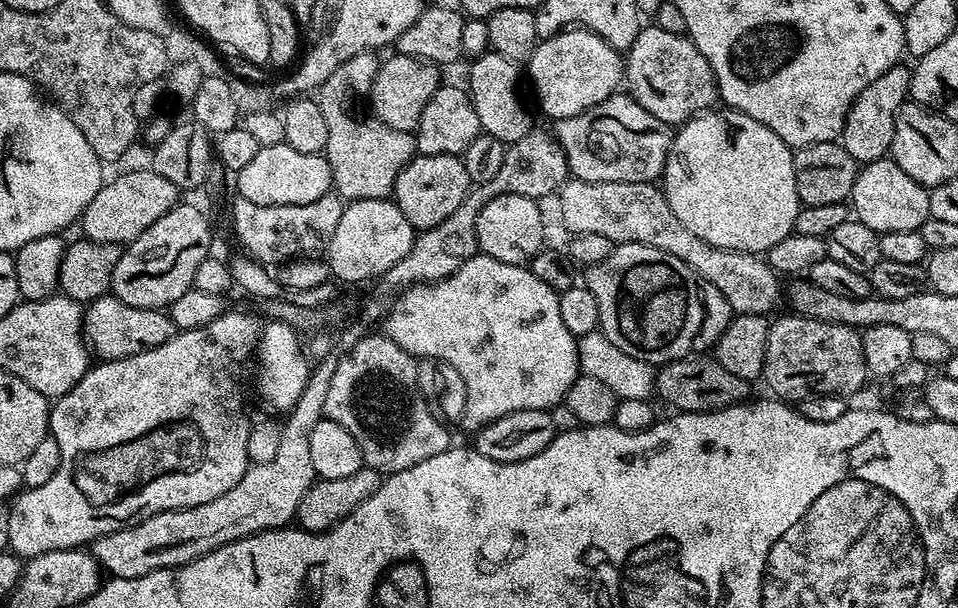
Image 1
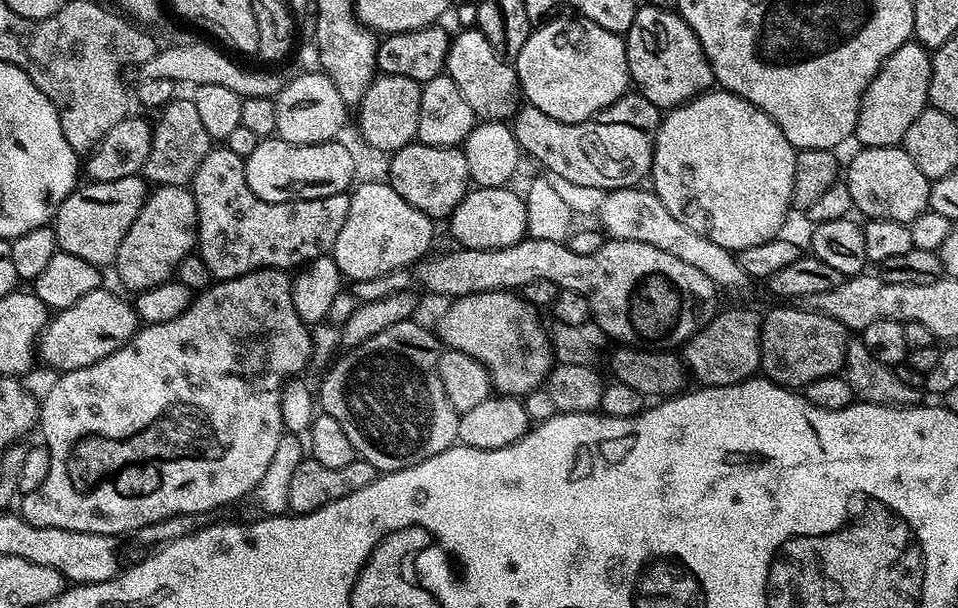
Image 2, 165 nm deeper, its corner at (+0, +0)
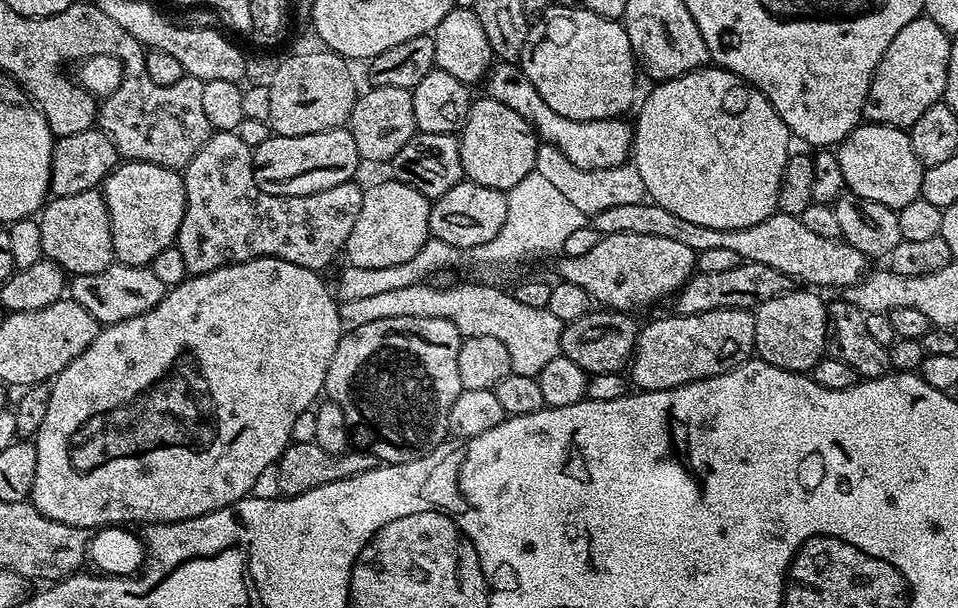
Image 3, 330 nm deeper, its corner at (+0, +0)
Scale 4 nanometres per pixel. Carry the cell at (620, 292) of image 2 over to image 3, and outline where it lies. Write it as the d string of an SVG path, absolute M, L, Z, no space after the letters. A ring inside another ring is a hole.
M610 234L609 236L601 236L598 246L594 246L594 250L589 250L586 254L578 254L577 256L564 256L561 259L560 274L558 274L560 280L566 282L574 282L574 286L582 286L582 290L586 290L586 294L590 294L593 301L597 305L603 306L605 309L613 312L627 312L629 314L636 314L639 308L648 308L651 304L656 304L659 300L675 297L676 293L680 291L680 287L685 284L690 277L694 275L694 269L696 267L697 253L690 250L690 246L682 246L682 242L674 242L671 238L658 238L657 236L651 236L650 234Z

